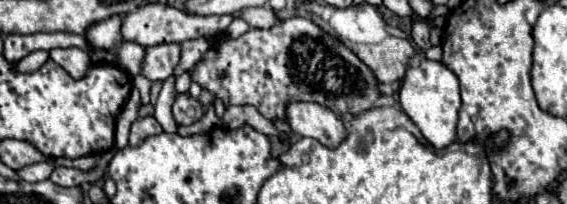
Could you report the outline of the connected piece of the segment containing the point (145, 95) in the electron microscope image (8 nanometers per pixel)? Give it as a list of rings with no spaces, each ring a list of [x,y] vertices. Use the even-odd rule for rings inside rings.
[[[141,74],[135,78],[135,86],[137,86],[139,92],[141,92],[141,102],[143,102],[143,106],[149,104],[149,90],[151,90],[149,84],[151,84],[151,82],[149,82],[147,78],[143,78]]]

